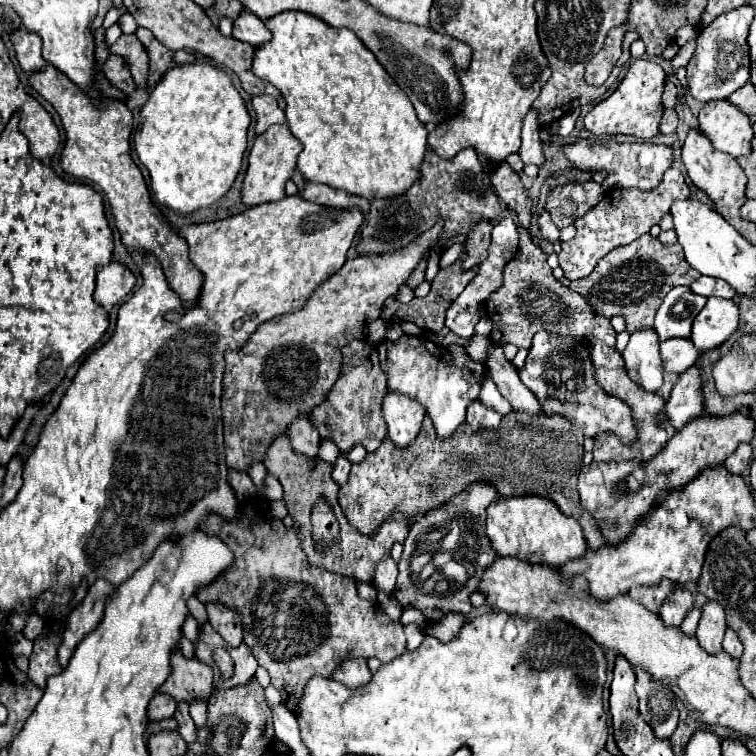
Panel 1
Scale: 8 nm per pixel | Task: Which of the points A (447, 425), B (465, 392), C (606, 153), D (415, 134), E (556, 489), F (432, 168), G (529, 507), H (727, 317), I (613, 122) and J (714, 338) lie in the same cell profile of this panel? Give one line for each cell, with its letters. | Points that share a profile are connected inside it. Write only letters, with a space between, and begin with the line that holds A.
A B
C
D
E
F
G
H J
I

